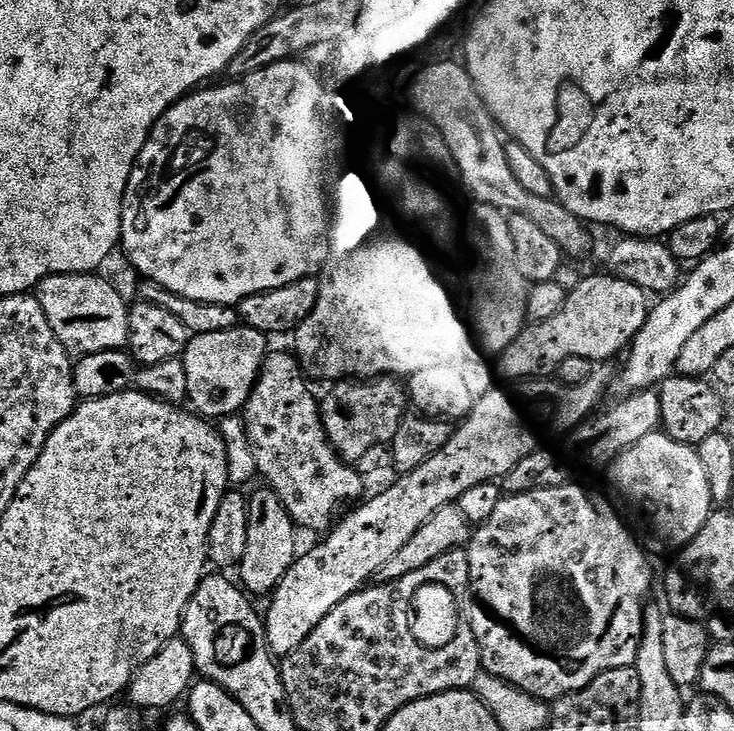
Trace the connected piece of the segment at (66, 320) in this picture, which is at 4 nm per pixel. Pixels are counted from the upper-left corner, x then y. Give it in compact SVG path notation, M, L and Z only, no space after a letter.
M61 274L58 276L47 276L40 281L38 285L38 299L42 310L46 314L46 322L50 322L50 330L54 330L56 340L62 342L62 346L67 348L69 353L92 355L104 351L114 351L116 349L123 349L128 342L128 310L130 307L129 301L124 301L124 296L111 284L108 280L103 280L100 274Z

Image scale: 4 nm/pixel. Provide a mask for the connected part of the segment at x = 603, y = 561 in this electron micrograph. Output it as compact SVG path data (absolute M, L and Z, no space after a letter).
M573 482L564 484L560 488L546 490L530 490L521 496L501 498L498 506L494 506L494 514L486 518L486 522L479 525L471 533L466 545L468 554L468 599L464 608L465 623L471 628L475 640L479 644L480 661L483 671L489 675L502 678L514 687L522 689L536 700L555 702L566 694L584 689L587 684L594 682L598 674L615 668L630 668L636 663L638 646L642 642L644 633L644 614L649 603L648 591L652 588L652 568L648 565L648 556L640 549L640 544L628 533L626 525L620 521L618 513L612 509L608 500L600 496L591 496L587 487Z

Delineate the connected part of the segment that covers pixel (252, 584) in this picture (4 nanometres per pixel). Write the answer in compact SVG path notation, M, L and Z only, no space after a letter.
M264 486L261 489L261 492L248 496L246 547L238 565L239 572L241 571L238 580L245 593L253 597L264 595L264 598L268 598L276 591L286 570L293 564L298 547L296 548L295 524L289 518L282 502L271 488Z

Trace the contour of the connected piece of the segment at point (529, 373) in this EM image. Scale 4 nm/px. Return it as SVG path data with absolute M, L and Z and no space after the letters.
M603 275L592 276L582 281L576 289L573 287L560 312L546 321L529 323L520 331L518 338L514 338L514 342L499 353L498 372L503 379L504 376L508 379L505 381L519 382L555 373L566 358L608 362L611 356L618 355L620 351L623 353L631 345L648 317L649 293L618 276Z

